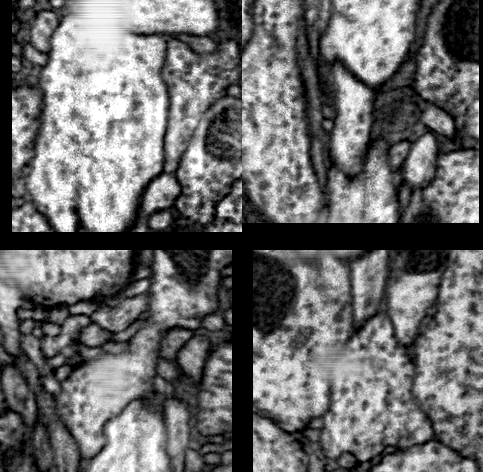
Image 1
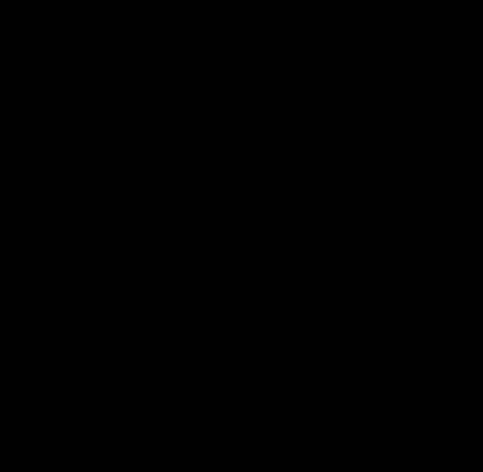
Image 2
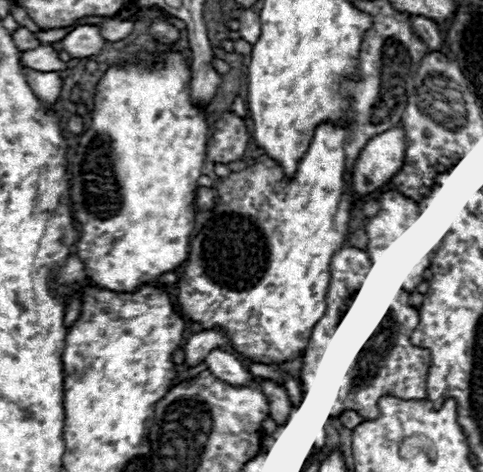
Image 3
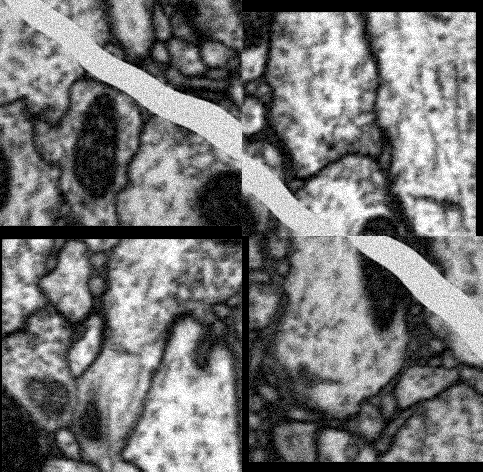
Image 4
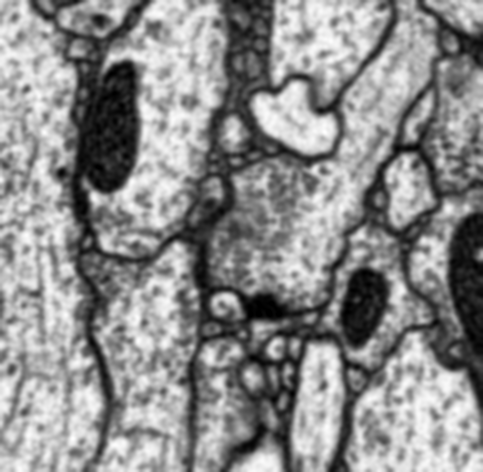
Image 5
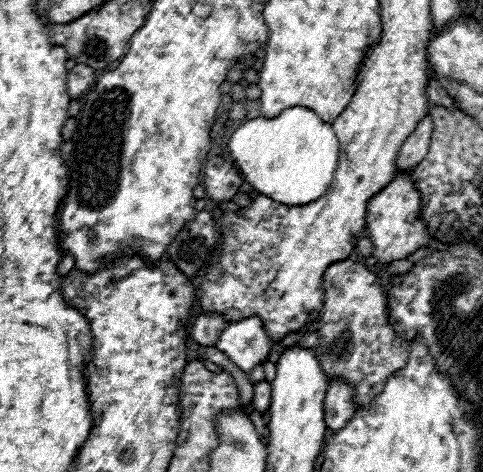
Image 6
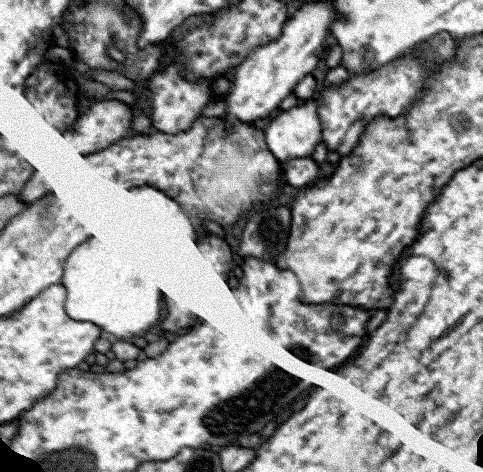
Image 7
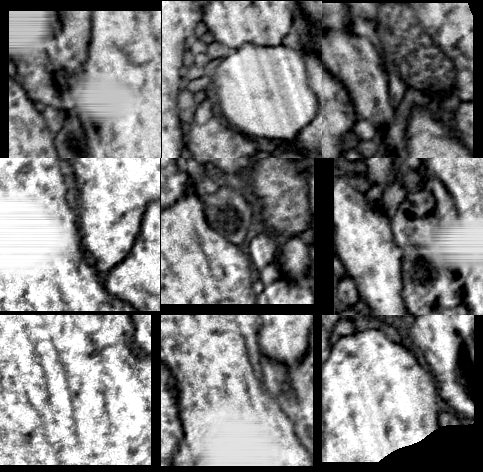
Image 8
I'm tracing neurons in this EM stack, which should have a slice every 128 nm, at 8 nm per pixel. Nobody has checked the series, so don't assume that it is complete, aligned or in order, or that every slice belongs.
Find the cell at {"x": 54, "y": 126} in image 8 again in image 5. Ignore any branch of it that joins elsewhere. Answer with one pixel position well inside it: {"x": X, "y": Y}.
{"x": 79, "y": 49}

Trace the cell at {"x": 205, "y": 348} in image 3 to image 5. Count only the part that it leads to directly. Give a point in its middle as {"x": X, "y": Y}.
{"x": 222, "y": 305}

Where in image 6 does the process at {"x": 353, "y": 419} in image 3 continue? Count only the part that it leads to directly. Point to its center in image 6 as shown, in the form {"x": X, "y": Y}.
{"x": 339, "y": 407}

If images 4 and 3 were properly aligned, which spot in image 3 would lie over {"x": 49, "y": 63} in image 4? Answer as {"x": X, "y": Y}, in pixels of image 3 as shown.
{"x": 402, "y": 429}

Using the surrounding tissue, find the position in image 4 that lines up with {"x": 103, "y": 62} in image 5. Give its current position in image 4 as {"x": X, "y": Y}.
{"x": 403, "y": 346}

